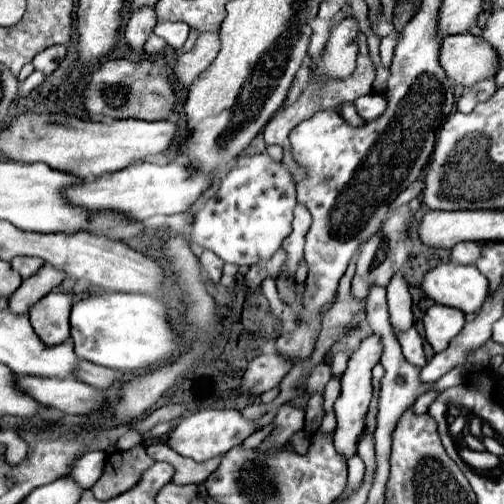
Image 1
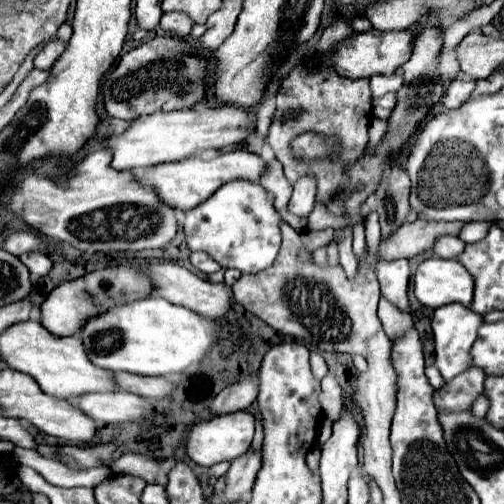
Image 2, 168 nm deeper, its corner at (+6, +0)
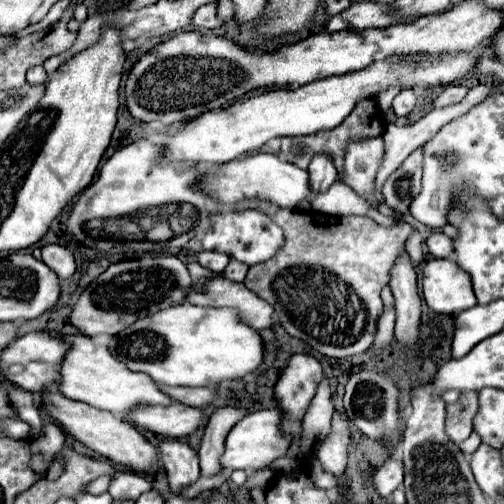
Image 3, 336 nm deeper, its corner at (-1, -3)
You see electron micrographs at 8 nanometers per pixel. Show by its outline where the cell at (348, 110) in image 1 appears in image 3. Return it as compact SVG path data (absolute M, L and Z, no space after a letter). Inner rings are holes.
M374 136L374 138L364 138L364 140L358 140L358 142L350 142L348 148L346 148L346 154L344 154L344 176L342 176L342 182L348 184L352 190L356 190L372 206L376 206L372 202L372 192L374 192L372 186L374 186L376 172L380 168L382 156L384 156L384 140L382 140L382 136Z

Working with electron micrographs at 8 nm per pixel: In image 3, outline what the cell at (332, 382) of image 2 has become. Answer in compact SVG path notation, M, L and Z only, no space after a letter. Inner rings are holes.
M334 412L332 418L332 432L318 450L318 462L326 472L332 476L342 476L348 458L348 422Z

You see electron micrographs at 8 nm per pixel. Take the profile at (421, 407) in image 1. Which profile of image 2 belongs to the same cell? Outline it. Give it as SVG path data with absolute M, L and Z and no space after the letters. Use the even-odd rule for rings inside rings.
M451 303L435 309L431 319L431 329L435 337L435 365L439 367L445 383L449 383L459 373L467 371L471 365L469 349L473 347L477 339L477 327L483 323L479 313L473 313L469 307L463 307L461 303Z

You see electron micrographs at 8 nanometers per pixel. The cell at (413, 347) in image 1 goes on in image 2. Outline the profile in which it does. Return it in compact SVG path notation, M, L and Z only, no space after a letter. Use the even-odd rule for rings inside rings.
M381 297L379 301L379 319L383 323L383 329L391 341L397 341L397 337L405 337L409 329L413 329L413 319L409 313L401 313L395 309L387 299Z

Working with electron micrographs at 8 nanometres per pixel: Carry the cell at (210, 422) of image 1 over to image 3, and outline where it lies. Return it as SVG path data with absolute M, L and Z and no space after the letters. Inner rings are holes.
M278 408L258 410L258 412L252 412L252 414L246 414L230 430L230 434L226 438L226 450L224 450L222 460L220 460L222 468L254 472L254 470L268 468L274 460L282 458L292 444L292 436L284 434L284 430L282 430L282 418L284 418L284 414Z

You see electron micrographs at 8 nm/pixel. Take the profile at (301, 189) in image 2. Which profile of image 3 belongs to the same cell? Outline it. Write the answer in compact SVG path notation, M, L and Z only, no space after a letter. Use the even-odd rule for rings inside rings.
M316 154L308 166L310 172L310 184L316 194L326 192L338 178L338 170L332 162L332 156L328 154Z

